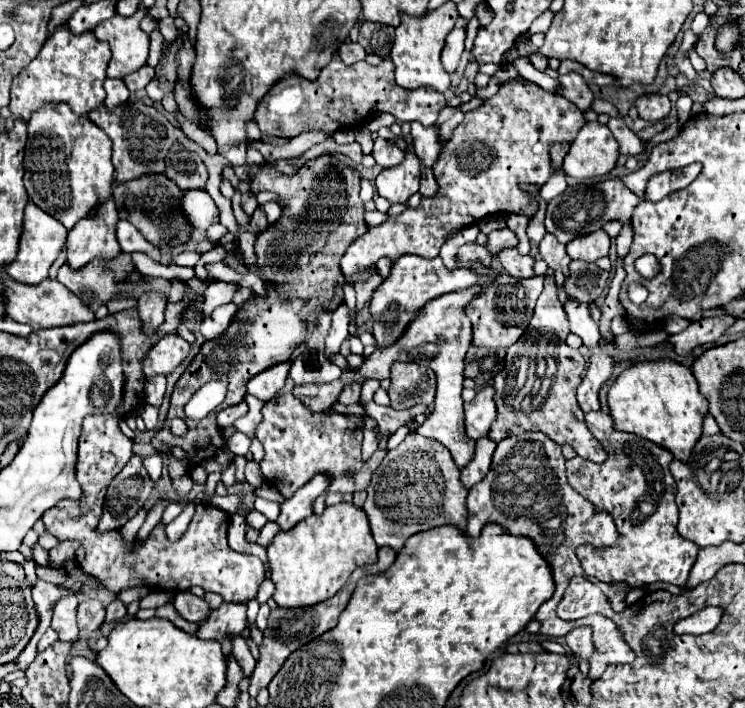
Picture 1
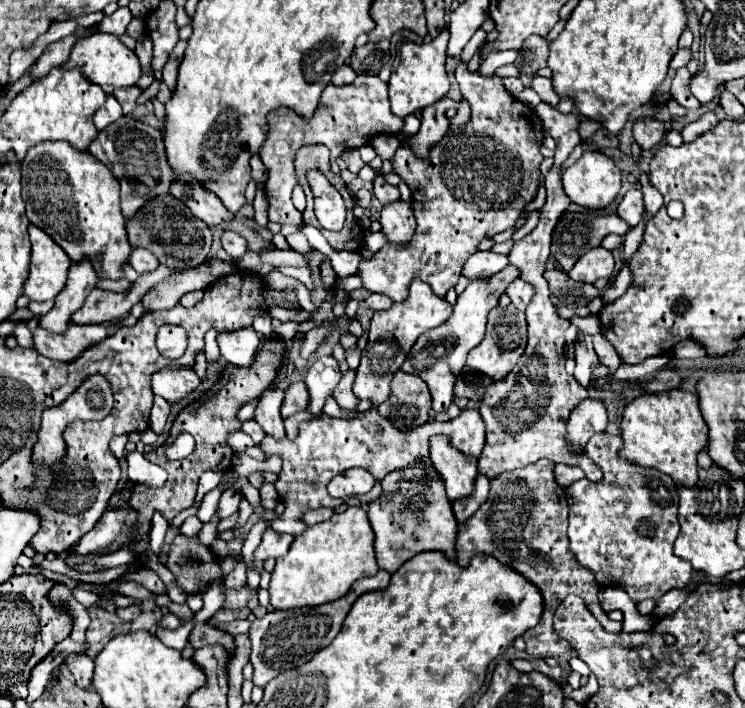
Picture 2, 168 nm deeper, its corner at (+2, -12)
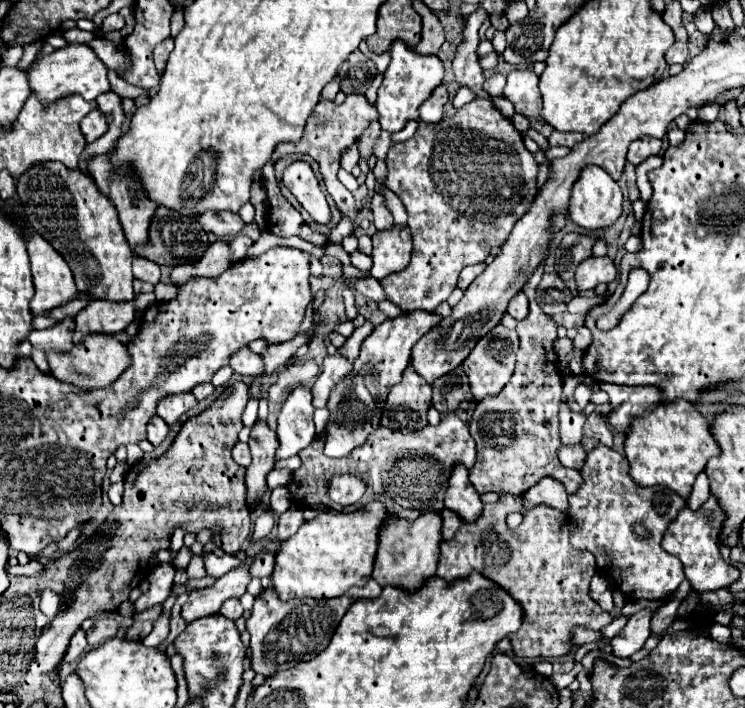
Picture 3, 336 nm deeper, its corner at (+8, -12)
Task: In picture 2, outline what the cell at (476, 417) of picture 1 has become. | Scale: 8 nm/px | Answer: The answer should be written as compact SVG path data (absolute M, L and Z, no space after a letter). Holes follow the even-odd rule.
M370 408L366 412L358 412L354 418L346 420L346 418L332 418L322 414L318 420L310 420L310 422L302 422L300 426L300 434L294 442L290 442L288 438L280 440L278 444L274 444L274 440L270 440L268 436L262 440L262 450L272 456L278 454L282 458L282 470L278 474L276 480L276 490L280 494L280 502L284 502L286 510L282 514L280 520L272 522L272 528L268 528L262 534L262 542L260 546L254 550L250 566L254 570L258 570L262 574L262 564L268 558L282 558L294 536L298 536L300 532L304 532L304 522L300 522L298 518L312 508L320 508L320 506L328 506L328 508L336 508L342 502L334 500L328 492L326 486L328 482L348 470L348 468L364 468L368 472L372 472L372 476L376 476L376 480L382 480L386 474L394 472L394 470L404 470L408 466L414 464L416 458L420 458L422 462L426 462L430 466L430 472L426 472L426 476L432 474L432 462L430 462L430 446L428 440L436 434L442 434L450 440L450 444L454 448L458 448L462 454L466 456L474 456L478 458L482 454L484 448L484 440L486 440L486 432L484 432L484 424L482 424L482 416L478 410L462 410L458 418L450 420L450 422L426 422L424 426L418 426L410 432L400 432L398 428L394 428L384 416L378 414L378 410ZM278 532L288 532L288 534L278 534ZM294 534L294 536L290 536Z

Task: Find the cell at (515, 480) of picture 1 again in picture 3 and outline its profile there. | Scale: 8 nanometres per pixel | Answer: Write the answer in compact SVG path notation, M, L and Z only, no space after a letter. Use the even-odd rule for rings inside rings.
M500 494L498 502L484 504L484 512L474 522L463 523L451 541L442 541L436 572L440 578L450 582L468 576L472 570L506 588L524 606L524 624L510 636L514 654L520 658L564 656L572 648L570 628L574 624L602 630L614 620L590 598L590 580L596 574L594 556L570 546L568 516L546 504L526 510L524 496ZM510 512L524 516L518 528L508 528L506 516Z

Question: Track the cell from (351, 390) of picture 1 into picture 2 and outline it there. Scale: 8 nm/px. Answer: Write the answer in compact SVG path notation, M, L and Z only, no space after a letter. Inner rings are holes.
M354 370L344 372L338 386L334 388L334 394L332 394L334 400L338 402L338 406L344 410L352 410L358 404L358 398L352 392L352 382L354 382Z

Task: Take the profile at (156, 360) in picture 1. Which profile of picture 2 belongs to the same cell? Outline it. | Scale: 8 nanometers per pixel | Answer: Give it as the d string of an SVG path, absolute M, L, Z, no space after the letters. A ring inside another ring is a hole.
M164 368L154 374L152 390L156 396L162 396L168 404L184 400L190 392L198 388L200 380L190 368Z

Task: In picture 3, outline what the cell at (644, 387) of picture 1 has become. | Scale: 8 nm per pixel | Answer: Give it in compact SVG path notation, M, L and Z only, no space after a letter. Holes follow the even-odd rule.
M674 400L672 404L660 402L650 414L632 420L632 428L628 428L624 440L624 452L630 464L630 476L638 484L662 484L672 488L678 496L688 498L696 474L704 470L710 456L720 454L720 448L696 406L686 400Z

